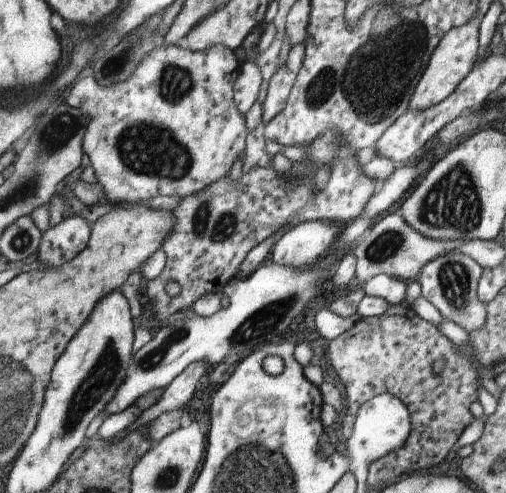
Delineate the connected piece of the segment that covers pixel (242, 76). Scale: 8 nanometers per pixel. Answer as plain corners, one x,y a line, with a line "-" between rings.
244,61
233,82
233,103
239,113
244,113
256,102
257,91
261,85
261,73
253,62

